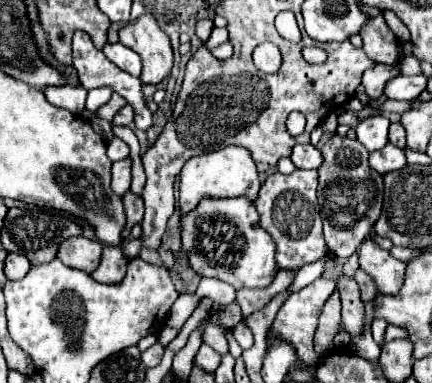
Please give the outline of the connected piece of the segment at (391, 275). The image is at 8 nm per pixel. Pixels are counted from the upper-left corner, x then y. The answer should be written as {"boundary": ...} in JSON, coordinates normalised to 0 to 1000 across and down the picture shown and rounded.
{"boundary":[[[845,619],[831,650],[831,697],[863,723],[873,755],[891,770],[914,770],[938,723],[938,687],[914,676],[900,655],[882,650],[863,624]]]}

